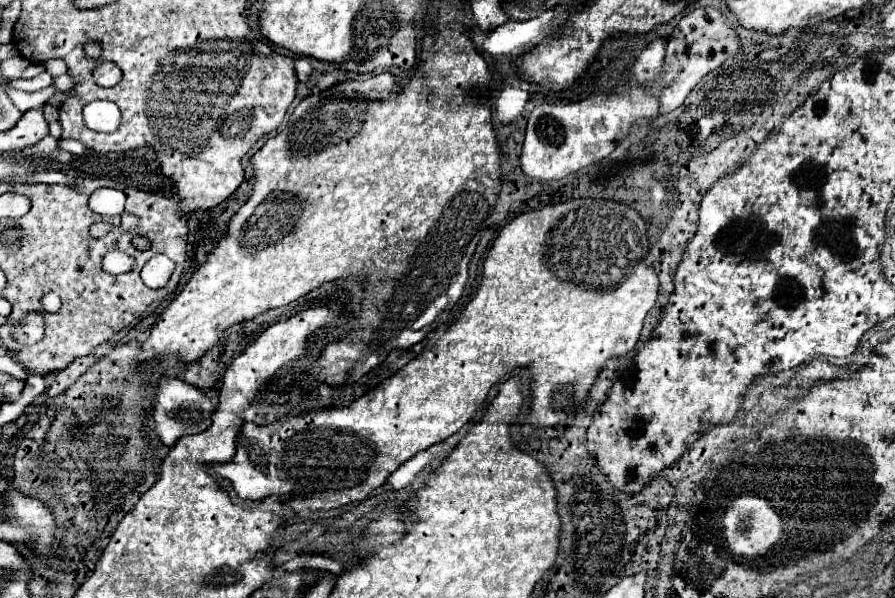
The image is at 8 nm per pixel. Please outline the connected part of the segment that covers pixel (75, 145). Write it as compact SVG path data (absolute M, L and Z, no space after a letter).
M61 138L61 140L59 140L59 146L61 146L61 150L65 150L65 152L69 152L69 154L75 154L75 156L87 154L87 148L85 148L81 142L77 142L77 140Z

